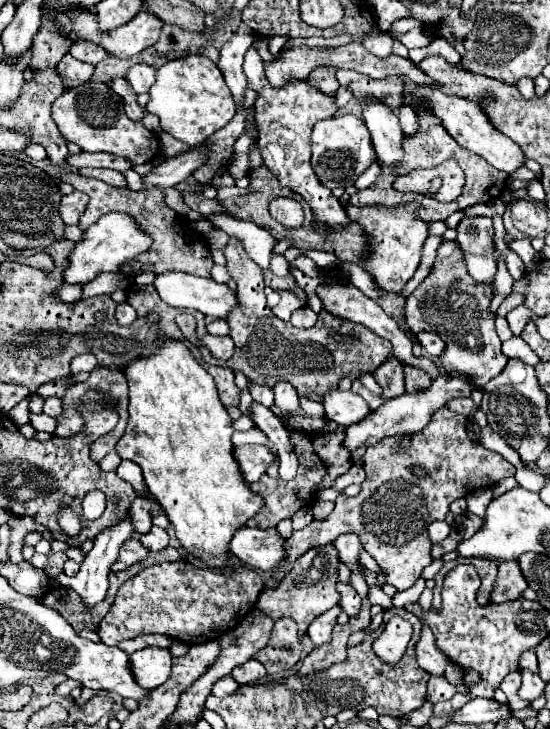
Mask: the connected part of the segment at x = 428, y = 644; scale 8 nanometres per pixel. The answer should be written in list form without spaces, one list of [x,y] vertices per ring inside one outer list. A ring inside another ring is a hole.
[[[428,626],[422,628],[422,638],[418,642],[418,664],[424,668],[424,672],[432,674],[432,676],[442,676],[444,668],[448,664],[448,658],[434,648],[434,636],[432,630]]]

